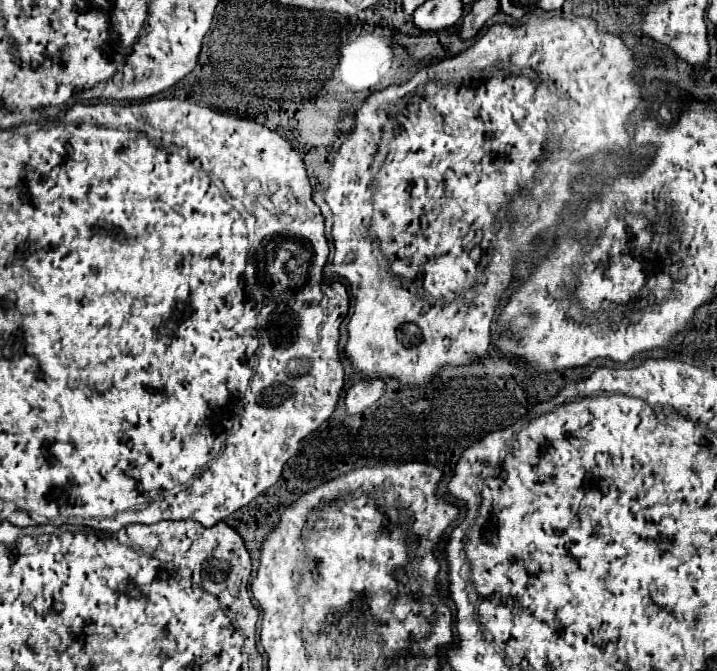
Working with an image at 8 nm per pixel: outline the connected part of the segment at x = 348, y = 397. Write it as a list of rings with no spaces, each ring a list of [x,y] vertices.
[[[363,380],[351,386],[345,394],[345,410],[347,414],[361,414],[367,406],[379,400],[383,394],[383,382],[381,380]]]

